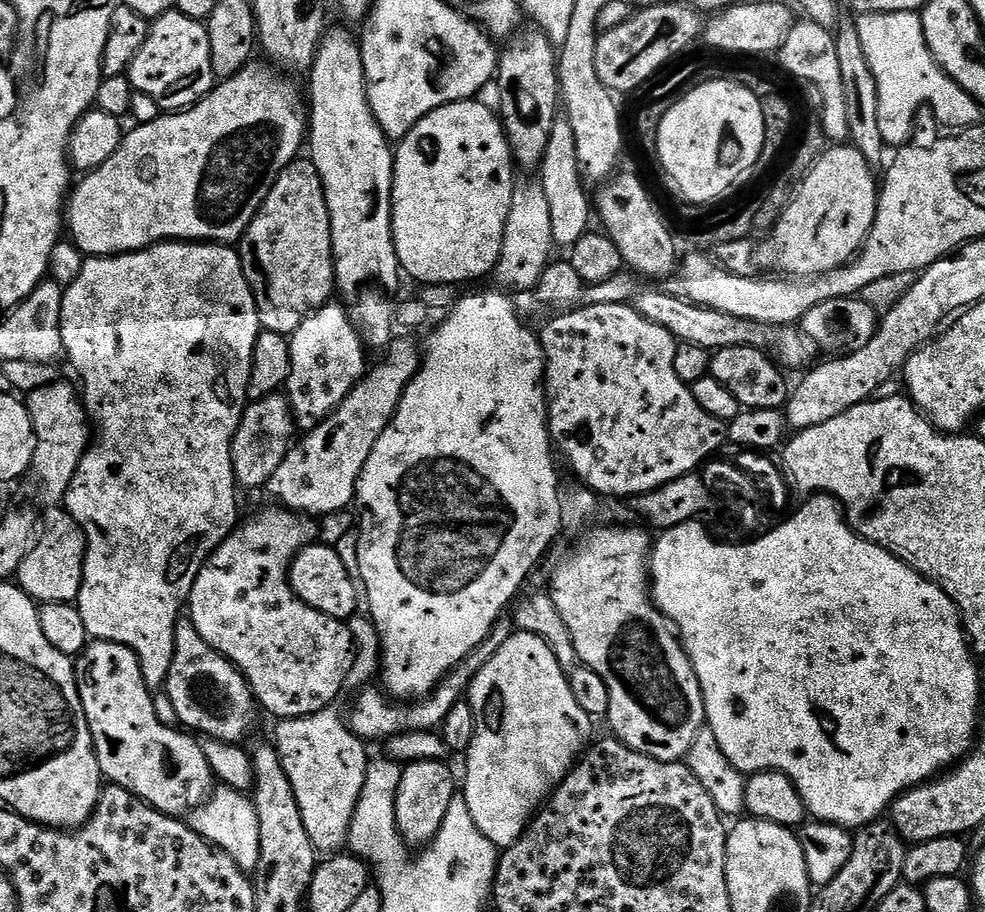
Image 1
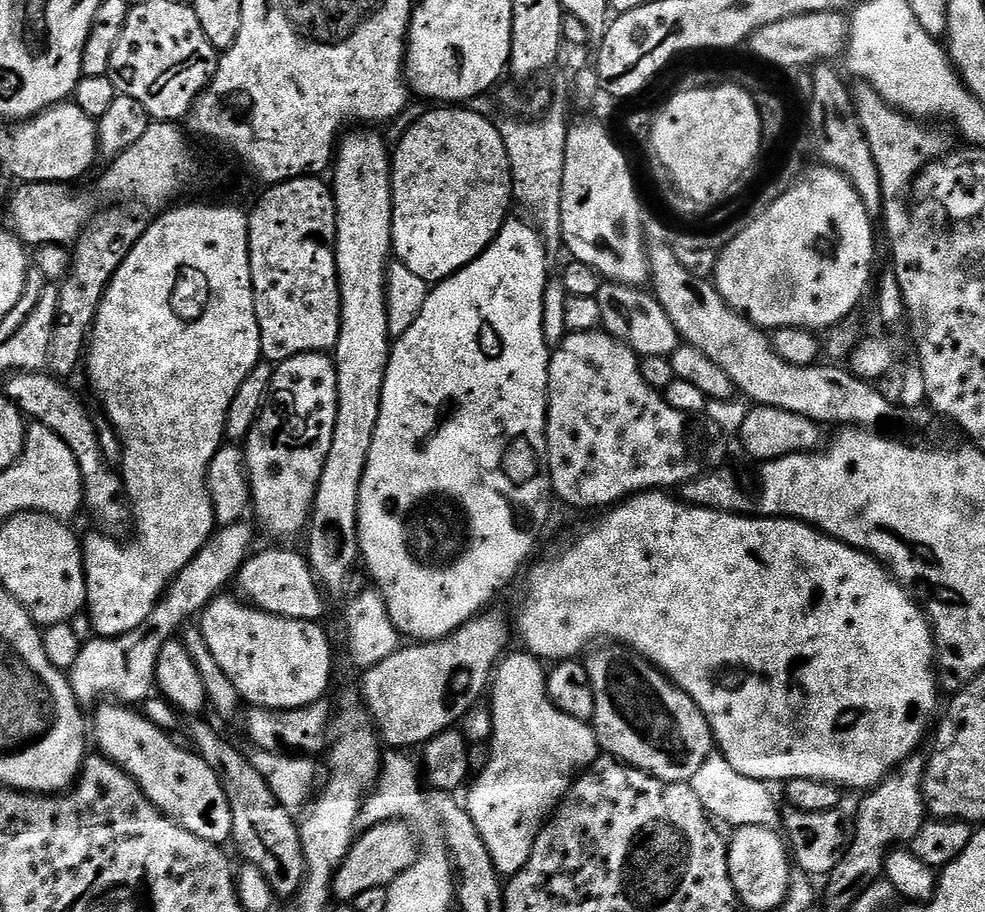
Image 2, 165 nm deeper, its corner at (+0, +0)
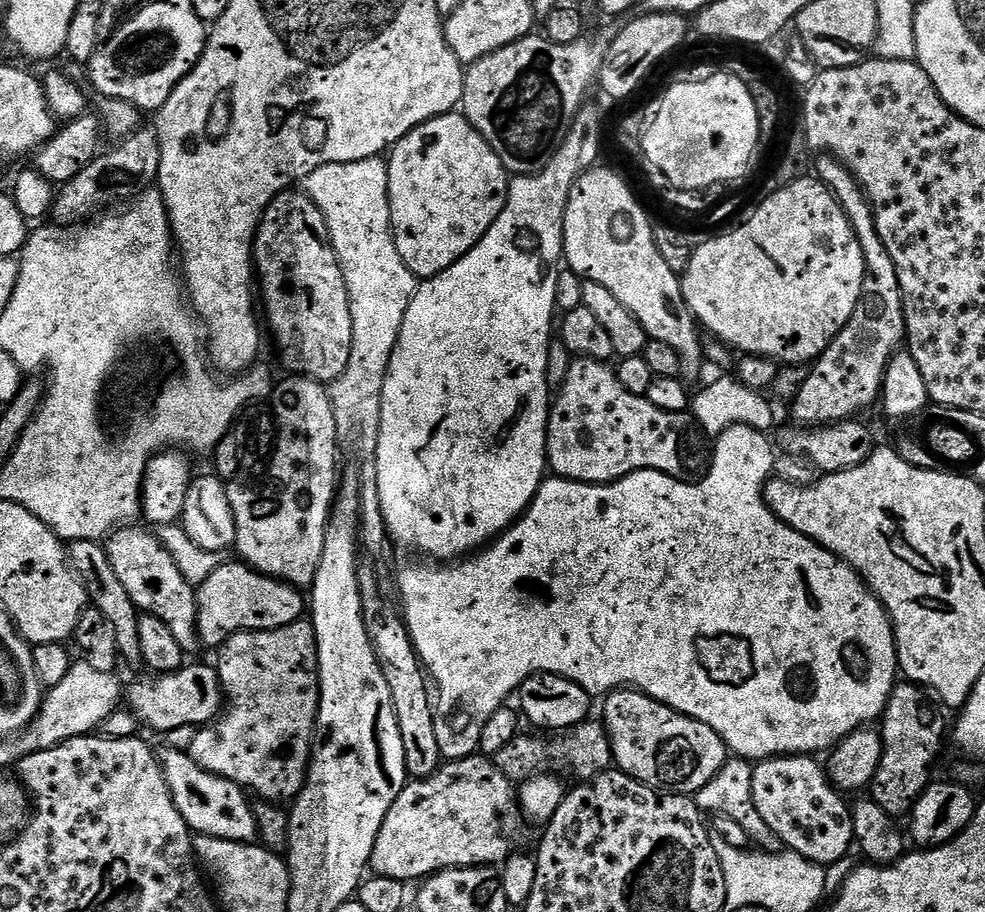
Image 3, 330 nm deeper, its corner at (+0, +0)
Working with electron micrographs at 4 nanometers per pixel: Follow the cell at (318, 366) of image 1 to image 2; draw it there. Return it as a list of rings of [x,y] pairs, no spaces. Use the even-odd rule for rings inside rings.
[[[307,352],[273,367],[268,393],[246,437],[250,504],[266,531],[296,536],[307,529],[337,418],[338,378],[331,355]]]

